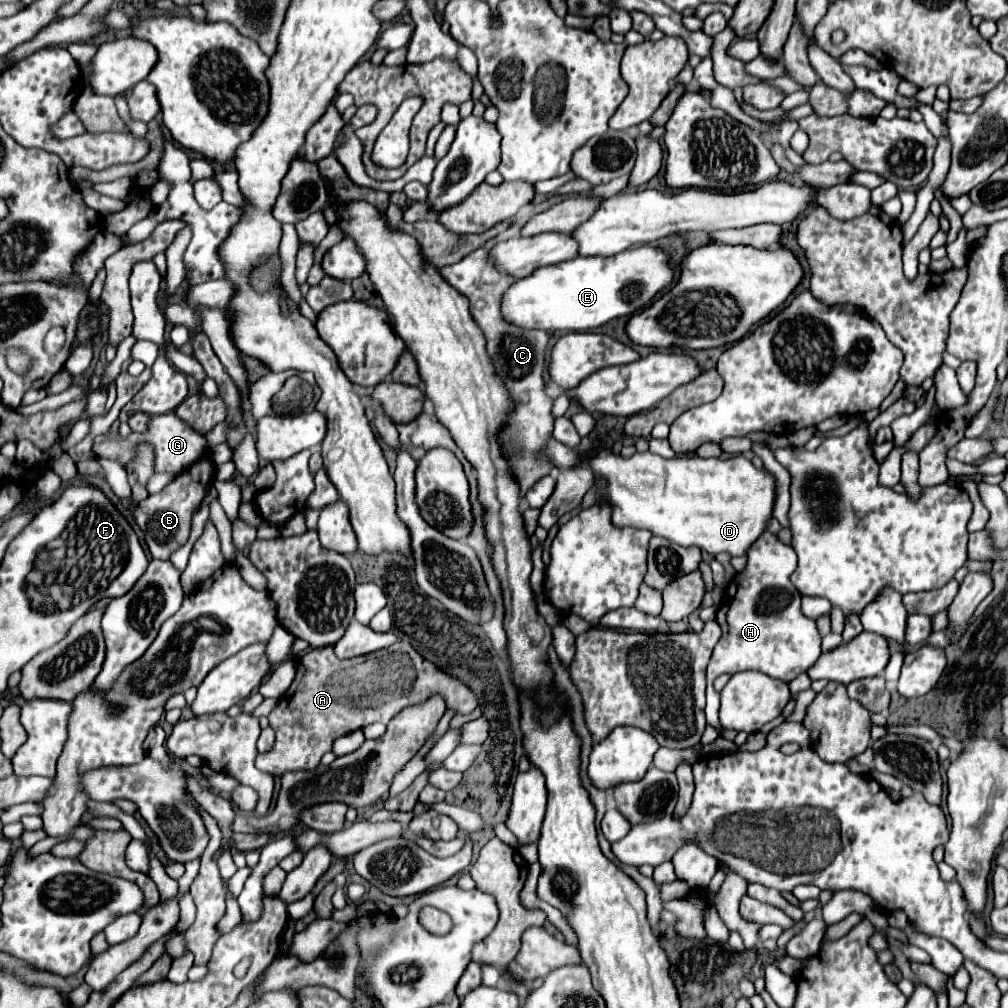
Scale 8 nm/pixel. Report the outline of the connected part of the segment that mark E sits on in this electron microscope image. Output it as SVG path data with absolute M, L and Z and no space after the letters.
M640 246L640 248L624 250L622 254L616 254L614 258L572 258L554 266L544 266L526 278L518 278L502 294L500 312L504 320L526 330L534 330L534 328L546 330L546 332L592 330L614 318L632 316L634 312L640 312L656 296L656 292L668 286L674 278L674 270L666 264L666 260L668 256L662 250Z

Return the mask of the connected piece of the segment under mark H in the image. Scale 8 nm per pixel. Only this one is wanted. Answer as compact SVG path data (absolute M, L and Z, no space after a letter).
M764 532L758 540L768 540L768 544L766 542L754 542L750 546L746 568L742 572L738 572L734 576L734 580L728 584L724 600L720 602L718 612L716 612L716 622L722 628L722 636L720 636L718 644L714 646L714 652L712 652L710 664L708 664L708 674L706 674L706 720L712 728L718 730L718 734L724 732L718 718L720 693L714 690L712 682L720 674L736 674L736 672L742 672L742 670L758 670L758 672L764 672L772 678L790 682L800 672L806 672L808 668L812 668L816 664L818 656L822 654L822 650L820 650L822 638L818 634L816 622L802 614L802 610L800 610L800 598L802 596L798 594L798 590L790 582L790 574L796 568L796 554L794 554L792 546L780 542L770 532Z

